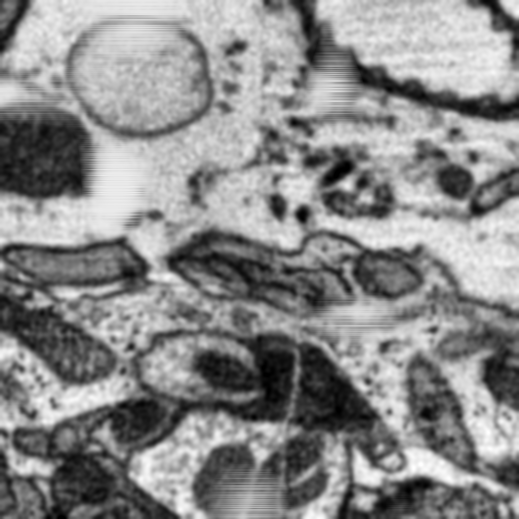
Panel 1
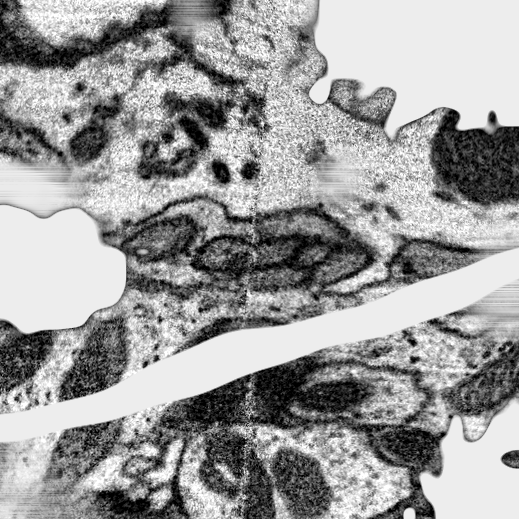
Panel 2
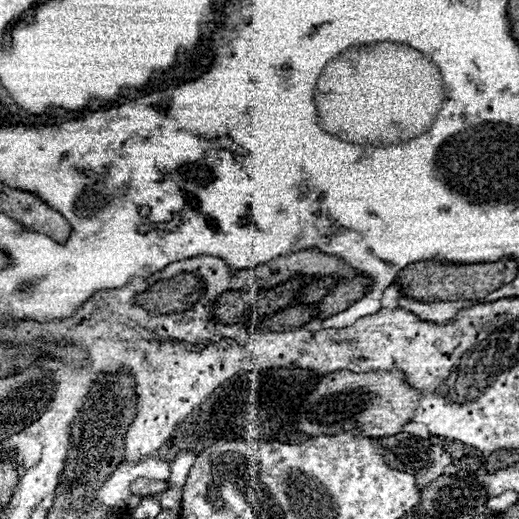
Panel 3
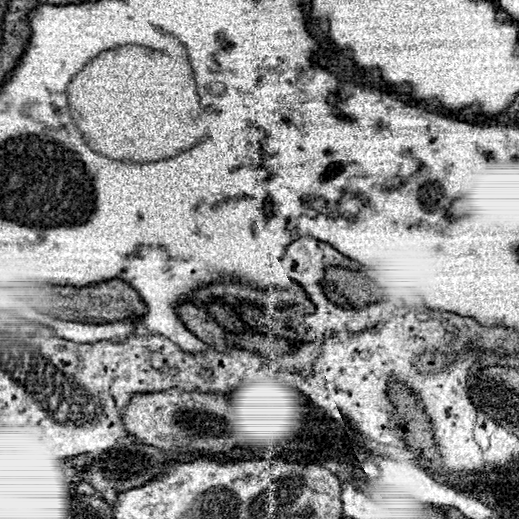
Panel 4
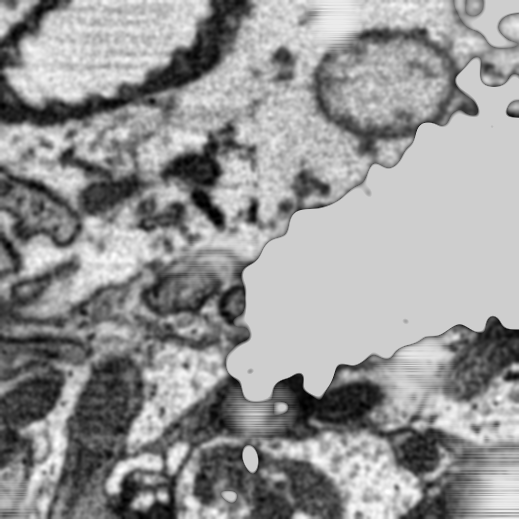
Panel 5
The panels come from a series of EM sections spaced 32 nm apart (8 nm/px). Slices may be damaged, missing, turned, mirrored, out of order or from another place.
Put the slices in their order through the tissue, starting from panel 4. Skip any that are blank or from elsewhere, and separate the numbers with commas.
4, 1, 2, 3, 5

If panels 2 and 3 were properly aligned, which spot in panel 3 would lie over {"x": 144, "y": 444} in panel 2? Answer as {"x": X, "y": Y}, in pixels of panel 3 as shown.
{"x": 149, "y": 464}

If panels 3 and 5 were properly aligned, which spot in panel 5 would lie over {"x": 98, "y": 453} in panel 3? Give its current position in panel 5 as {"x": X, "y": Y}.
{"x": 99, "y": 447}

